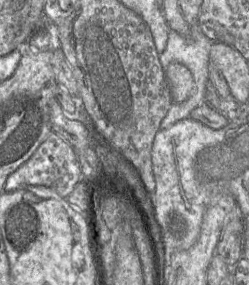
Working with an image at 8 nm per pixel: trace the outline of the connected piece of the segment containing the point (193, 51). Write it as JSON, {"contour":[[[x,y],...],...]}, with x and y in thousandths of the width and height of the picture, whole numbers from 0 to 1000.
{"contour":[[[799,84],[763,88],[763,116],[755,123],[723,123],[699,109],[683,109],[671,161],[655,186],[639,193],[639,211],[659,246],[683,221],[727,221],[755,235],[775,263],[783,302],[767,337],[731,361],[695,361],[655,414],[643,453],[675,453],[707,428],[727,425],[763,407],[763,396],[791,372],[827,354],[831,295],[839,284],[839,182],[851,144],[835,137],[799,95]]]}

